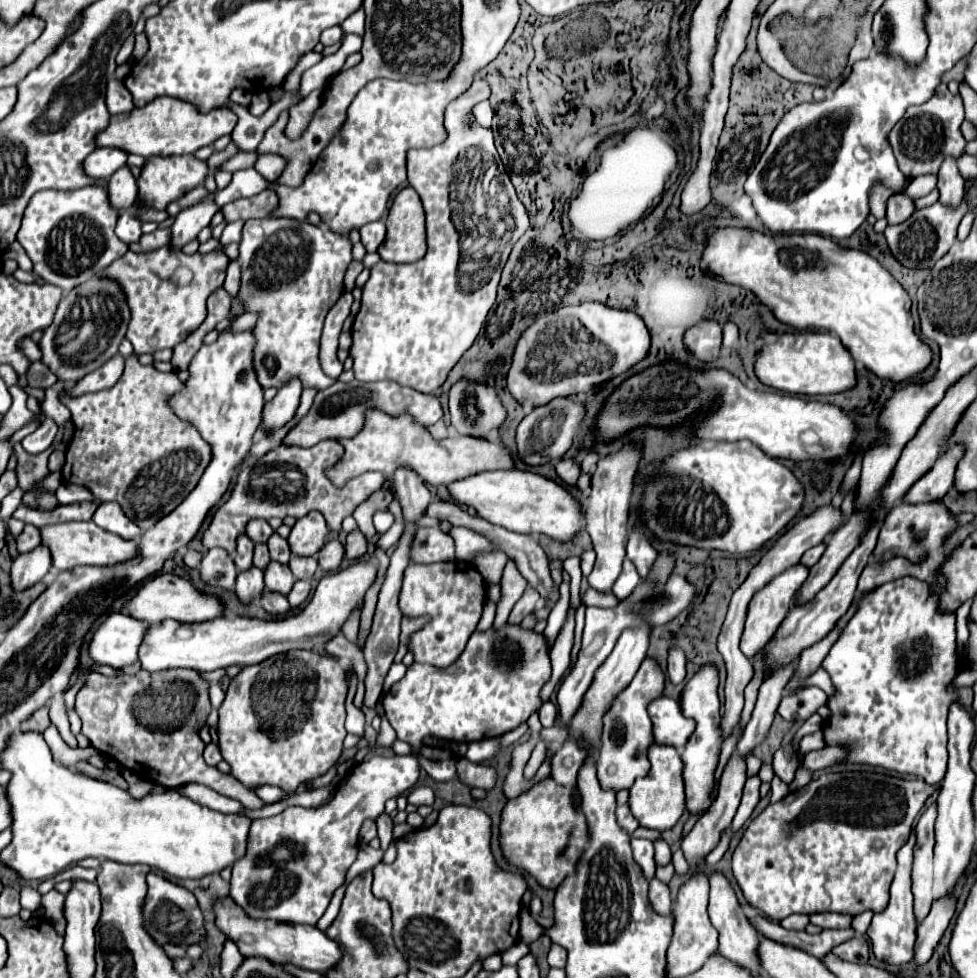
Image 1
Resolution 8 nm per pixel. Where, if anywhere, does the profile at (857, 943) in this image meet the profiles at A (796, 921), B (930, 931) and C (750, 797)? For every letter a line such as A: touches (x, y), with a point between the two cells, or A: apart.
A: apart
B: apart
C: apart

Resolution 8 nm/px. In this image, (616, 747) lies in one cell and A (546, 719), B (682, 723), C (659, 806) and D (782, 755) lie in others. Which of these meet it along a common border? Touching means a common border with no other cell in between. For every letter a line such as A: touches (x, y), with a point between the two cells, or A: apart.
A: apart
B: touches (649, 717)
C: touches (649, 766)
D: apart

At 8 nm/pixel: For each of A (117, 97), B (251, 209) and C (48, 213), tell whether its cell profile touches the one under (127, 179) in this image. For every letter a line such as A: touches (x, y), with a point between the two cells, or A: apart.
A: apart
B: apart
C: touches (110, 200)

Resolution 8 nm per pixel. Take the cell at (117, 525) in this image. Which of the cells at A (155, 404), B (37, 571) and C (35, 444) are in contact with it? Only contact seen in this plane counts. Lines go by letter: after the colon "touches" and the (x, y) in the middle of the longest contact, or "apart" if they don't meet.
A: touches (124, 513)
B: apart
C: apart

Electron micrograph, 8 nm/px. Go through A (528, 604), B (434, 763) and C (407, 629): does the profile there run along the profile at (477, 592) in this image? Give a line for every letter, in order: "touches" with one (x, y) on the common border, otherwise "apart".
A: apart
B: touches (435, 665)
C: touches (419, 629)

